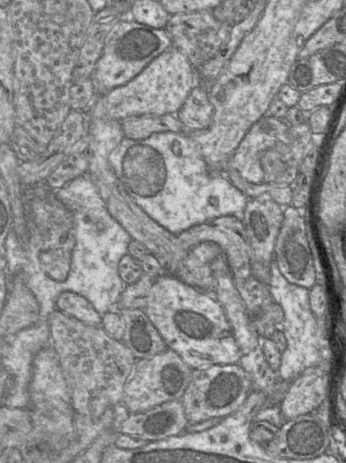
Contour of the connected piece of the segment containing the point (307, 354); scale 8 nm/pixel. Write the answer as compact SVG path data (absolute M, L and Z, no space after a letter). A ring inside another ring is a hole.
M275 259L270 264L270 281L268 283L273 300L284 311L284 320L281 324L287 347L281 354L281 364L277 371L281 381L293 381L304 370L319 364L322 360L330 360L330 350L324 337L323 320L319 320L312 312L309 302L310 290L290 283L280 272Z

